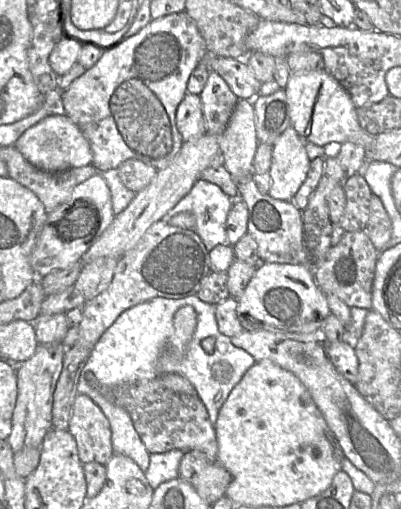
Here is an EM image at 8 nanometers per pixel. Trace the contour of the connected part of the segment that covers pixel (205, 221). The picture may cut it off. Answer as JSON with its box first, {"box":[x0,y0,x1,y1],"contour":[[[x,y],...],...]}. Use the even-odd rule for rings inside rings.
{"box":[167,179,233,251],"contour":[[[198,179],[190,192],[169,211],[167,217],[181,212],[192,213],[196,219],[193,230],[210,251],[219,243],[230,245],[226,234],[226,219],[232,205],[233,199],[219,186]]]}

